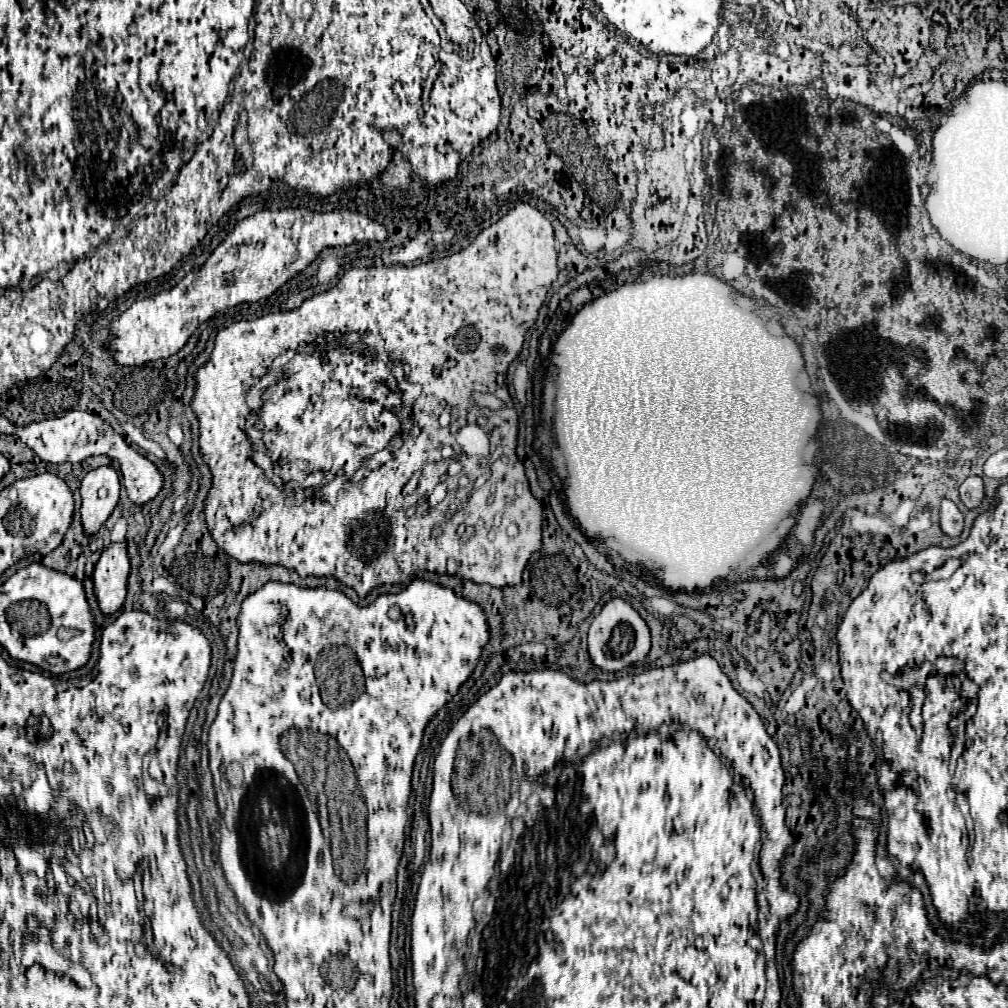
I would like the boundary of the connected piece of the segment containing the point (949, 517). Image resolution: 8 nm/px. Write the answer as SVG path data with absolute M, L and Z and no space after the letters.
M951 500L941 502L941 530L951 538L963 532L963 514Z

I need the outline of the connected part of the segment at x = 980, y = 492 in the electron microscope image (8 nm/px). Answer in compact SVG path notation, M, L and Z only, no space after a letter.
M969 476L961 488L959 488L959 494L961 494L961 502L967 506L967 508L977 508L985 496L985 490L983 490L983 480L979 476Z

